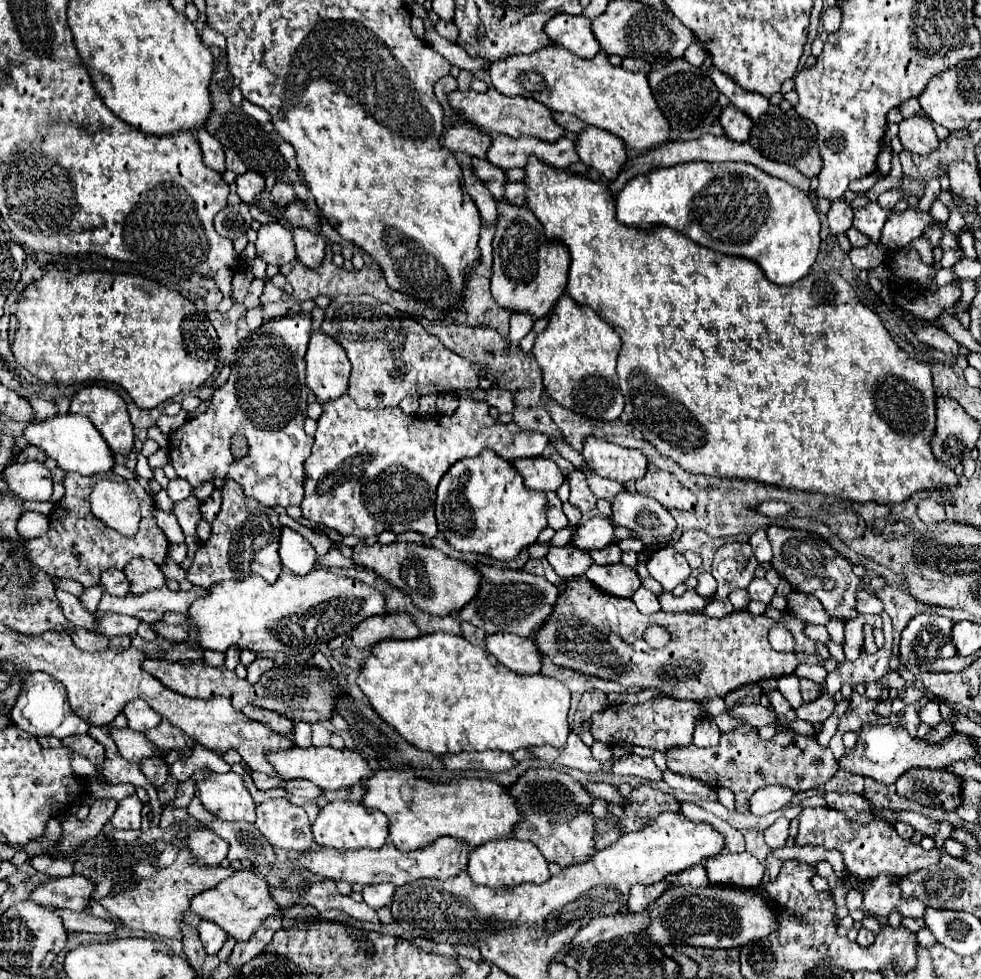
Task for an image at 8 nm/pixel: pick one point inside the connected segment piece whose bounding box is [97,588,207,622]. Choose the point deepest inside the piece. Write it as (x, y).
(152, 605)

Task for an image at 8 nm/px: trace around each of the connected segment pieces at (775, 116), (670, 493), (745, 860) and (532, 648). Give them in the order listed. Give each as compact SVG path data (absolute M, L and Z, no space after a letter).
M769 106L769 110L753 122L749 144L759 150L765 158L775 162L785 162L793 168L797 168L803 176L815 178L821 168L821 156L817 148L817 132L811 120L801 118L793 108L789 112L783 112L779 106Z
M647 470L643 478L635 480L635 490L639 494L655 498L667 510L679 508L691 512L697 502L695 496L689 492L689 488L685 488L679 480L675 480L665 470Z
M721 854L707 860L711 884L733 884L739 888L759 888L765 866L751 854Z
M497 632L487 636L485 648L519 676L533 676L541 672L543 652L539 652L533 640Z

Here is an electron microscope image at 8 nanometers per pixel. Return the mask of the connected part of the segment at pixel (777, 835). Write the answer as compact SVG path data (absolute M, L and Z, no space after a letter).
M775 822L771 828L765 830L765 842L771 850L783 848L789 838L789 822Z

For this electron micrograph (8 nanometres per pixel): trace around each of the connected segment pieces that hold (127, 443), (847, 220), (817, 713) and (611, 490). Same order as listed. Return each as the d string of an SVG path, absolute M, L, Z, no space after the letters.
M103 386L83 388L71 400L69 412L87 416L115 454L127 456L131 452L135 430L129 422L127 404L115 390Z
M833 202L827 212L827 222L829 222L831 234L847 232L847 228L851 228L851 222L853 222L851 206L847 202Z
M823 694L819 700L811 702L811 704L801 704L795 712L797 712L797 718L805 720L805 722L811 722L811 724L821 724L825 722L835 710L835 702L829 694Z
M589 466L583 468L583 472L587 474L587 480L589 480L589 488L593 490L593 494L597 498L605 498L605 500L613 500L615 494L623 492L625 486L619 484L619 482L613 482L613 480L605 480L605 478L599 478L599 474L595 474Z

